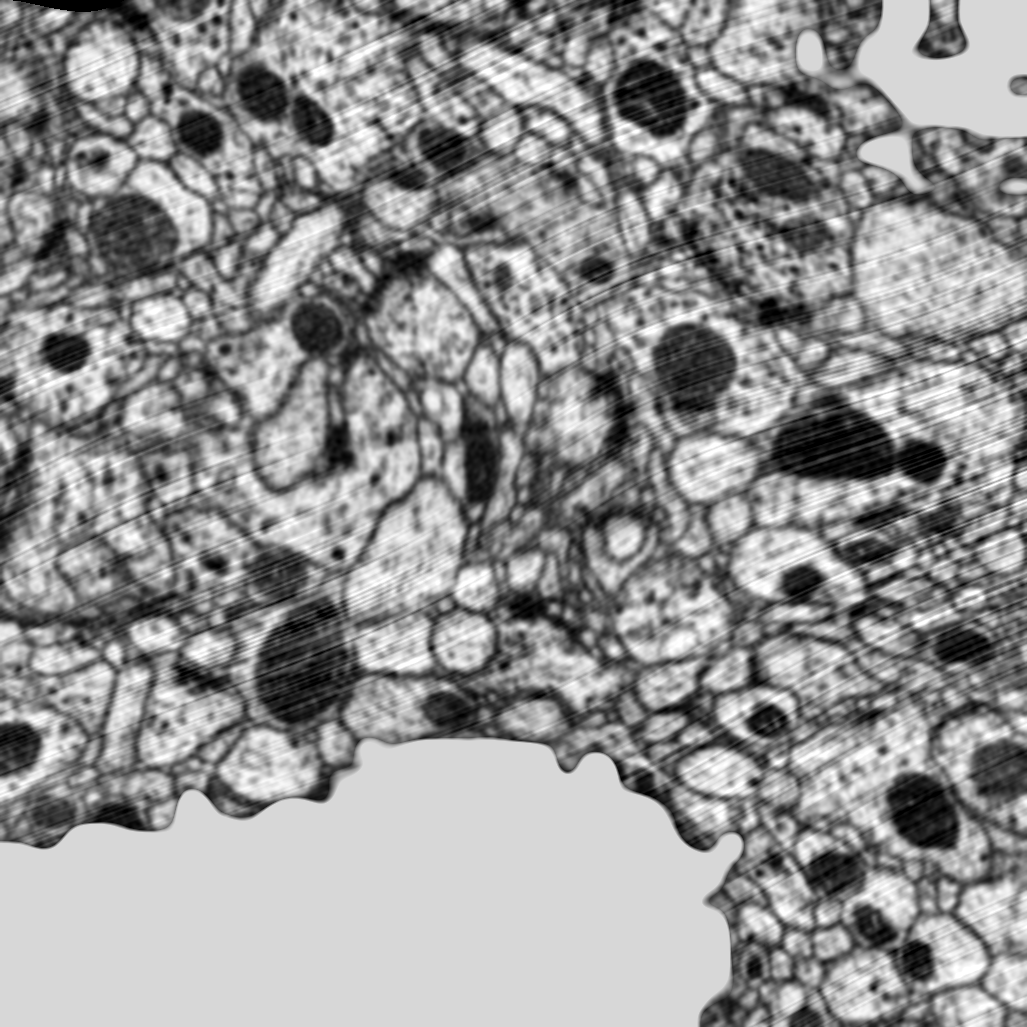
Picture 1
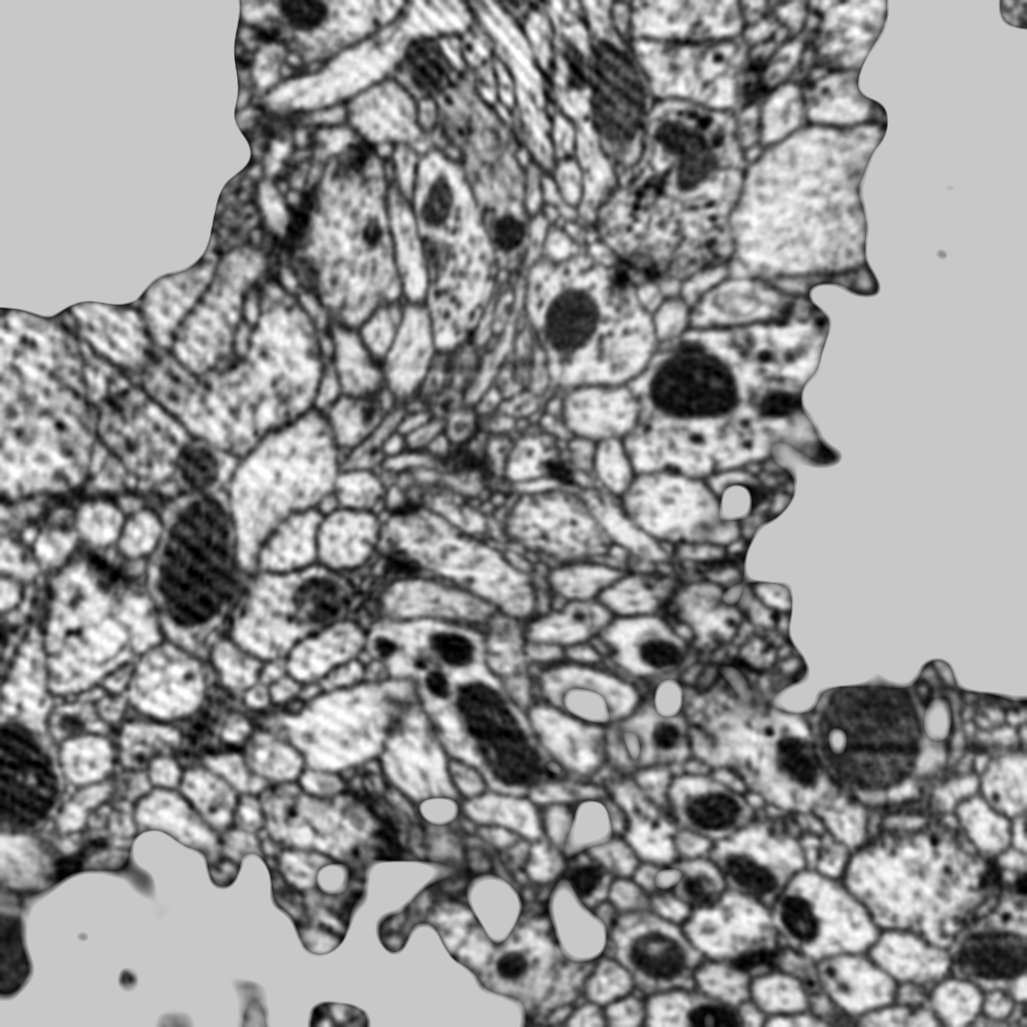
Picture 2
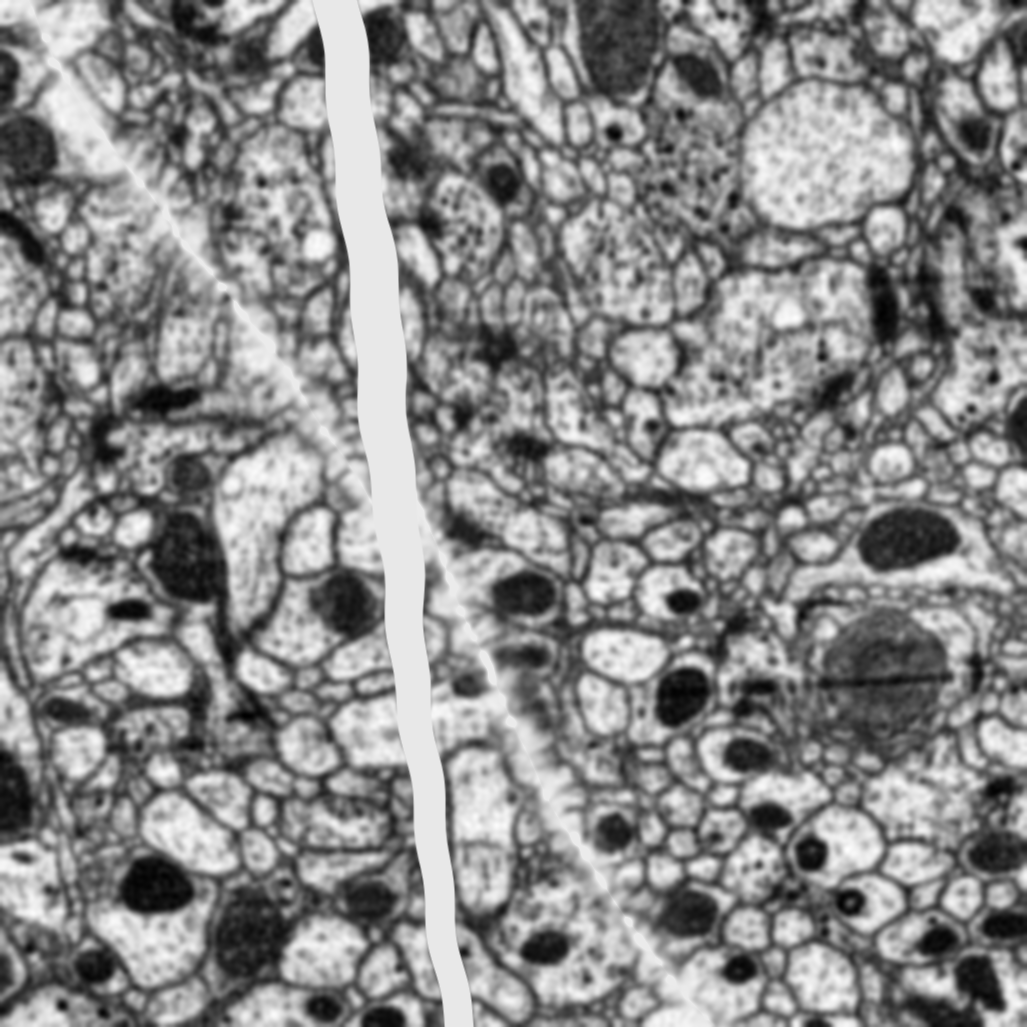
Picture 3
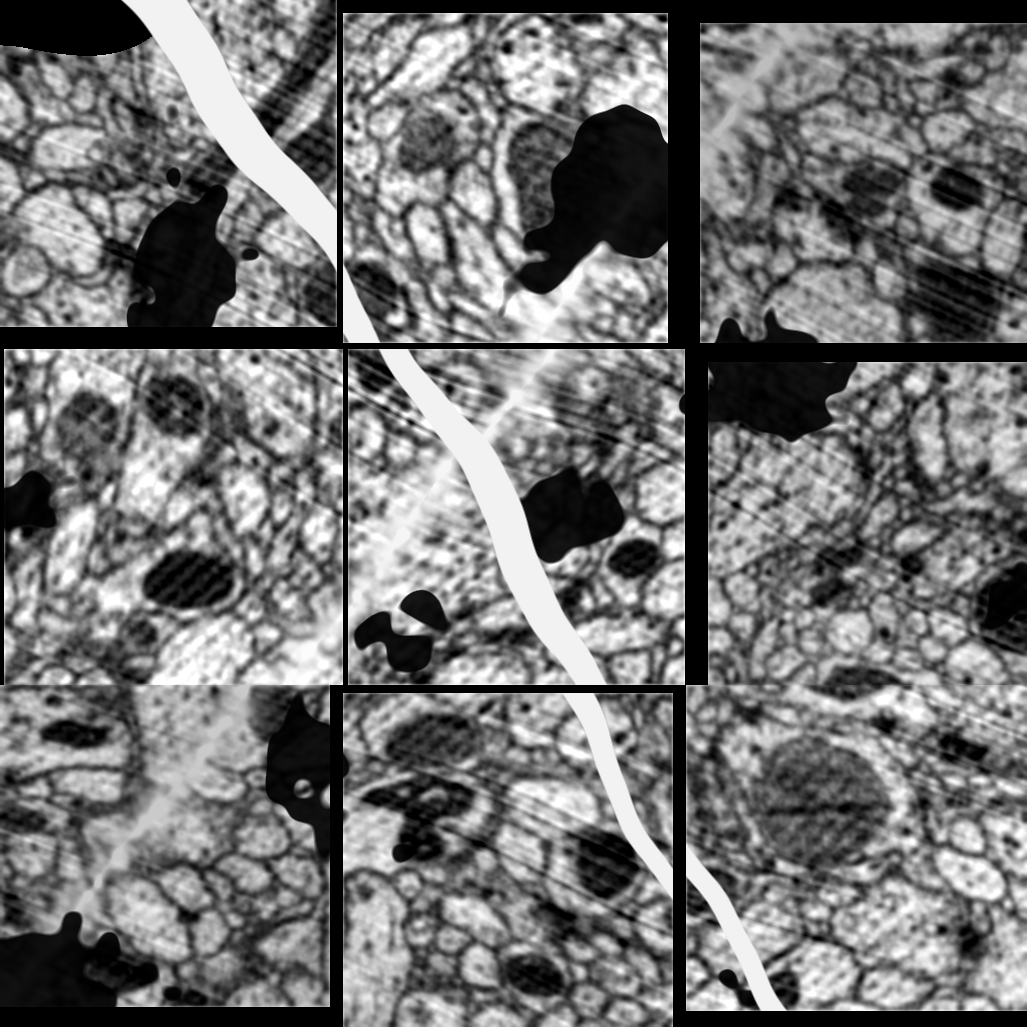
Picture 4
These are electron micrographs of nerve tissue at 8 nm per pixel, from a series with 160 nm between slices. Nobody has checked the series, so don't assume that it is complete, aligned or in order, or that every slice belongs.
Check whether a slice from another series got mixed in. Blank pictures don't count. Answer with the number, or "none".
none

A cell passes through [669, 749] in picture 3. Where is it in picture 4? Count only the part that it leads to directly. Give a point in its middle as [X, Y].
[637, 955]

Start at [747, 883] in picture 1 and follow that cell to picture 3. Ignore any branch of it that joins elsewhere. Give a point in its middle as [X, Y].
[654, 779]

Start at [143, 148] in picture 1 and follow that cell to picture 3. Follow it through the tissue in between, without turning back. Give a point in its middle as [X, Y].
[71, 26]

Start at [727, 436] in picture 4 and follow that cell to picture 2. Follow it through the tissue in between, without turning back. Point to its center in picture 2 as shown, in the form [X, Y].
[671, 318]

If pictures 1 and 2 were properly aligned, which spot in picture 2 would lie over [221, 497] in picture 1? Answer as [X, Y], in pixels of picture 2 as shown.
[135, 370]

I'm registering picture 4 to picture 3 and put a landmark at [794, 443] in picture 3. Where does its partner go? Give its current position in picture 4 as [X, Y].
[766, 590]

